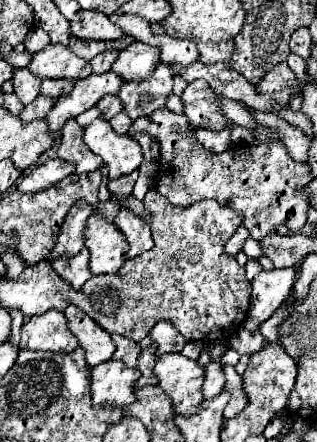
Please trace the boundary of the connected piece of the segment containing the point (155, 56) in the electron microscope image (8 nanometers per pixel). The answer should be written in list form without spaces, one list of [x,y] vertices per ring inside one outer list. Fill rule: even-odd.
[[[131,43],[119,53],[115,61],[115,73],[121,75],[125,81],[141,81],[153,75],[155,67],[161,61],[161,49],[147,45],[147,43]]]

